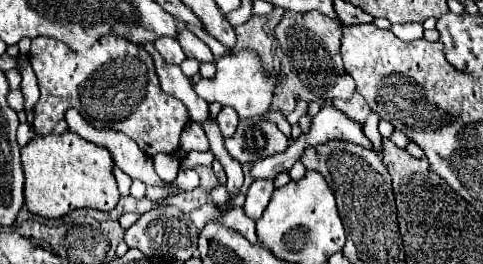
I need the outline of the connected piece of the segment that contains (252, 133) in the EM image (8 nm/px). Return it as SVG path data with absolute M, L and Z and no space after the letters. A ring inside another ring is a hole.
M259 118L241 120L237 132L225 140L225 148L231 158L241 164L253 164L257 160L269 158L277 152L283 152L287 146L289 140L283 136L277 124Z

